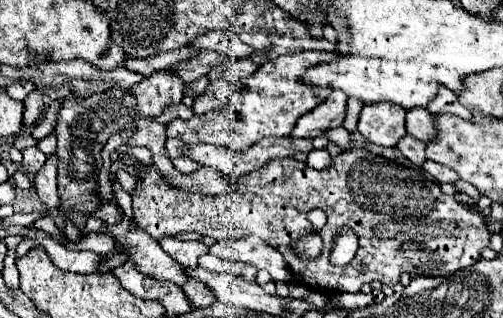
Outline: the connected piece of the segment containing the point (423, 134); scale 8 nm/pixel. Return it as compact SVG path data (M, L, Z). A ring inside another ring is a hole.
M425 108L409 110L407 112L407 132L423 142L431 142L431 138L435 138L433 116Z

